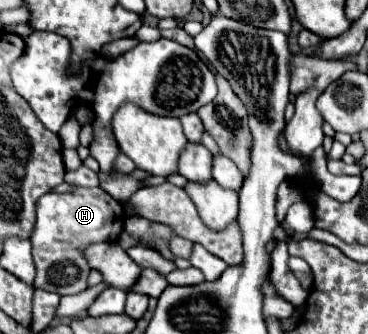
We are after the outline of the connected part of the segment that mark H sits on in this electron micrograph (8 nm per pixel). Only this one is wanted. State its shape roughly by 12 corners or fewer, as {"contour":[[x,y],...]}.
{"contour":[[99,188],[49,192],[31,236],[35,288],[77,294],[83,250],[117,242],[123,204]]}

